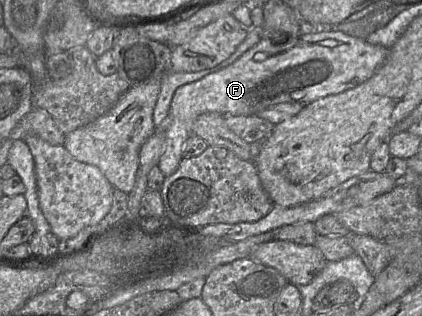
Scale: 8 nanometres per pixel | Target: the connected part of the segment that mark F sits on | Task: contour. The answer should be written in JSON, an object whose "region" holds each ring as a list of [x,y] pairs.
{"region":[[[340,30],[305,33],[283,44],[263,37],[234,63],[176,89],[165,125],[166,146],[158,163],[160,170],[165,177],[177,170],[183,159],[183,146],[193,134],[192,126],[199,115],[216,112],[223,116],[250,116],[280,103],[309,104],[365,82],[385,63],[389,51]]]}

